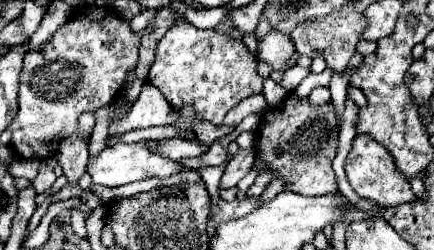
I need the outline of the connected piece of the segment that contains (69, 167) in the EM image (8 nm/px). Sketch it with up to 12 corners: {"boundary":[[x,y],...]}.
{"boundary":[[95,113],[79,117],[81,133],[59,145],[57,161],[67,183],[79,183],[89,151]]}

